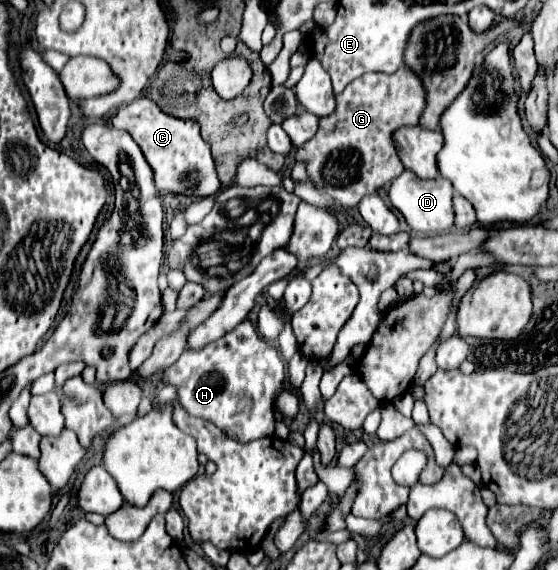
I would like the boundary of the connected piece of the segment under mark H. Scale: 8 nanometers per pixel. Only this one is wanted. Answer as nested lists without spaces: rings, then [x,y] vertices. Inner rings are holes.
[[[245,318],[219,342],[207,344],[203,350],[185,350],[173,366],[163,370],[161,382],[177,390],[187,414],[215,424],[239,442],[251,442],[273,436],[275,400],[285,390],[285,364],[281,354]]]

